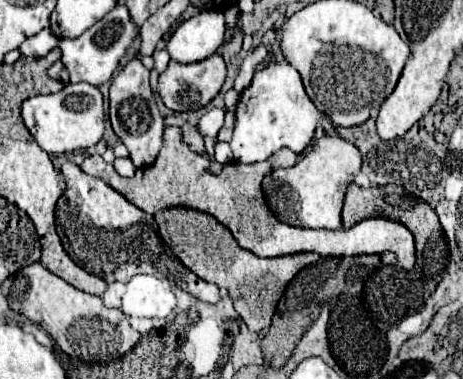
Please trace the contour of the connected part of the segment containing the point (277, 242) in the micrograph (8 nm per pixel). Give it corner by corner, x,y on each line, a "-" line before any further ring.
166,128
164,130
164,138
162,138
162,150
156,158
156,162
152,166
144,166
144,168
138,168
136,174
132,178
122,178
112,164
104,162
100,154
92,154
92,156
86,156
84,162
80,164
80,168
90,174
90,176
96,176
100,180
104,180
108,186
112,186
116,192
120,192
128,202
132,202
134,206
138,206
140,210
148,212
148,214
156,214
160,208
172,208
172,206
186,206
186,208
194,208
194,210
200,210
200,212
206,212
210,216
214,216
220,224
224,224
232,236
236,238
236,242
244,248
244,250
250,250
254,252
256,256
260,258
272,258
272,256
286,256
286,254
298,254
298,252
316,252
320,256
360,256
360,254
380,254
380,252
394,252
398,256
398,262
402,264
402,268
406,270
412,270
414,262
416,262
416,248
414,248
414,236
412,232
400,224
400,222
394,222
394,220
388,220
388,218
368,218
368,220
362,220
358,222
356,226
352,226
350,230
310,230
310,228
296,228
296,226
288,226
280,220
276,220
276,216
268,210
266,206
266,200
264,200
264,194
262,194
262,178
274,170
274,166
294,166
296,164
296,154
290,152
290,150
278,150
276,154
272,154
268,160
264,162
254,162
254,164
228,164
224,166
222,174
214,176
214,174
208,174
206,168
208,168
210,161
202,154
198,152
192,152
182,140
180,140
180,134
178,134
178,128

